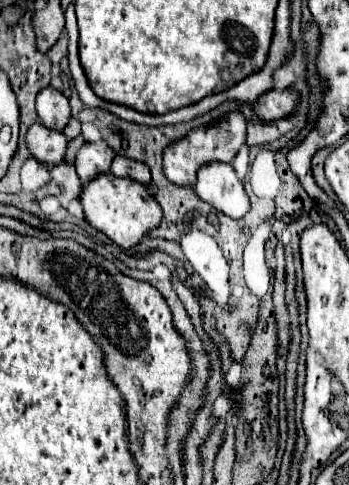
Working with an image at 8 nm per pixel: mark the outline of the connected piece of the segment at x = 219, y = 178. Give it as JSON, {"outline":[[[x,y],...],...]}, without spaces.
{"outline":[[[211,162],[201,166],[195,182],[197,196],[219,212],[241,218],[249,212],[249,198],[231,164]]]}

